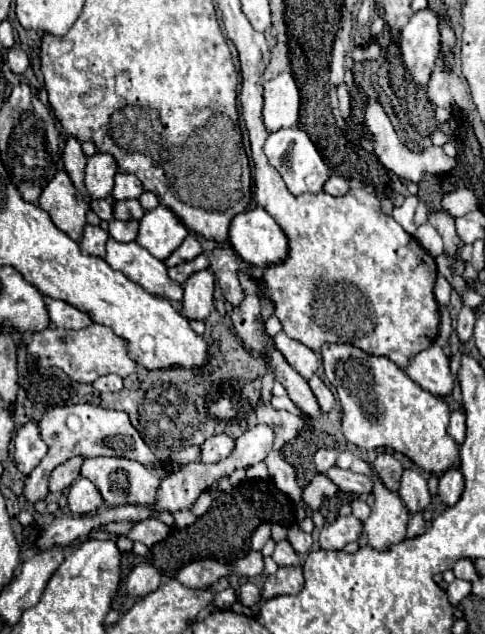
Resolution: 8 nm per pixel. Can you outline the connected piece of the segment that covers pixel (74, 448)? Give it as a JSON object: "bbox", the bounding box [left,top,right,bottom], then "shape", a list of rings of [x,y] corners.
{"bbox":[25,405,165,503],"shape":[[[67,405],[67,407],[55,407],[49,409],[41,419],[39,419],[39,435],[47,443],[49,451],[41,459],[41,463],[35,467],[35,471],[29,475],[25,483],[25,497],[27,501],[35,503],[39,499],[45,499],[47,495],[47,477],[51,469],[57,465],[65,463],[71,457],[127,457],[135,459],[147,467],[161,467],[165,465],[163,459],[155,457],[151,449],[145,445],[137,429],[131,425],[127,413],[123,411],[111,411],[103,407],[93,407],[93,405]]]}

